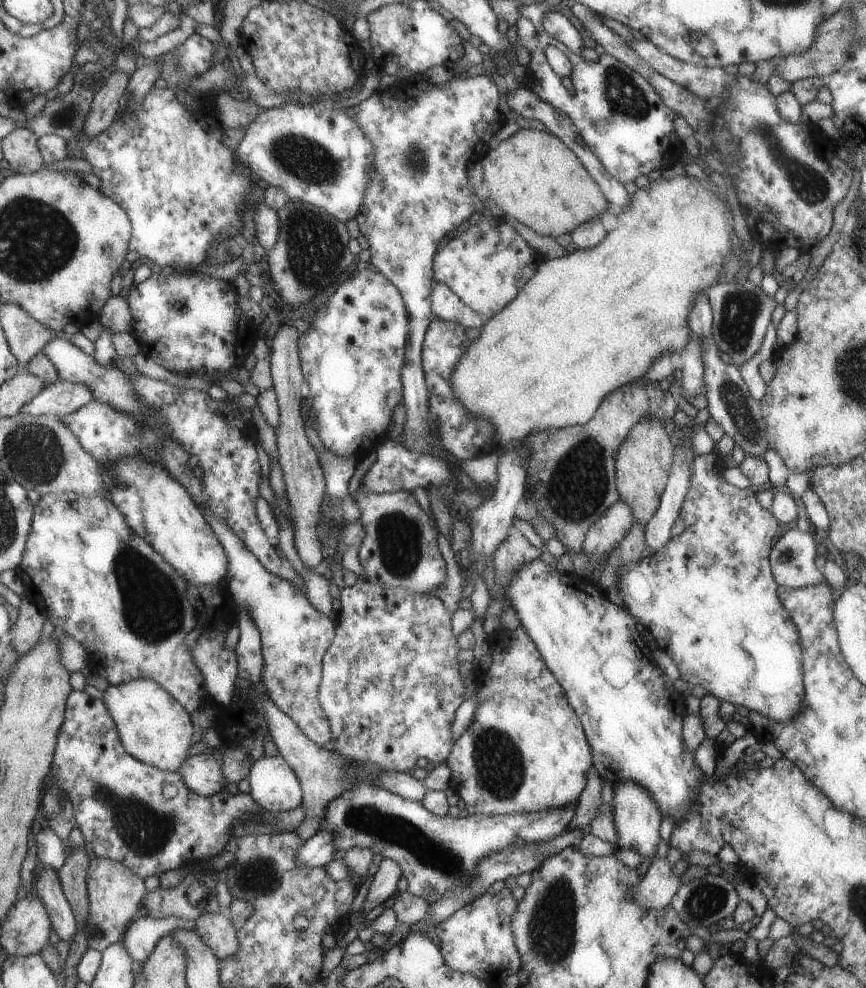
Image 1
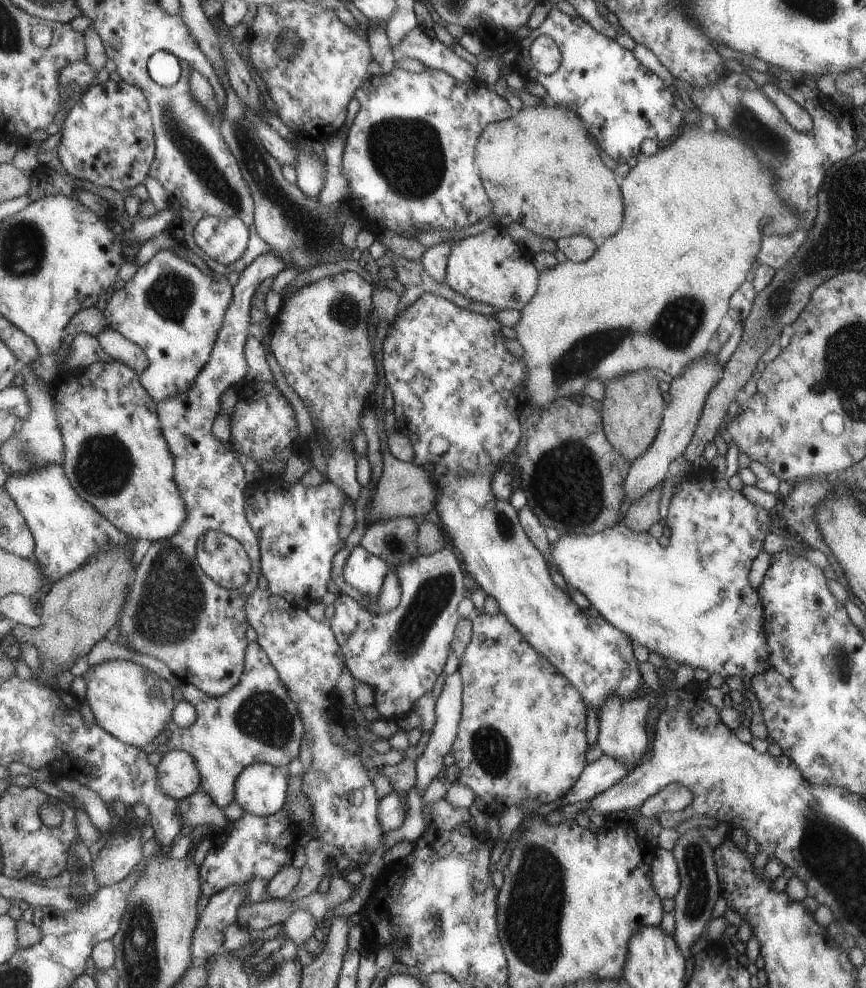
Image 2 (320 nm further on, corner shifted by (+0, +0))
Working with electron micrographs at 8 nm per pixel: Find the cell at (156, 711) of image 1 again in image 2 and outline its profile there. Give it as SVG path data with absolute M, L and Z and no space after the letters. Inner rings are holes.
M122 659L109 660L97 668L89 667L84 678L88 684L85 700L97 723L125 744L150 749L153 738L162 734L172 721L177 705L173 698L175 687L145 666Z

